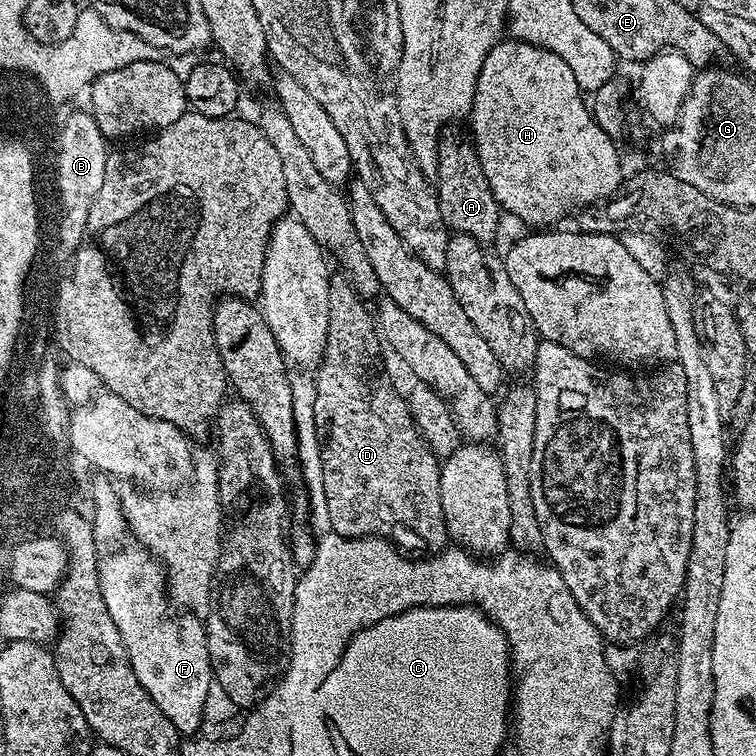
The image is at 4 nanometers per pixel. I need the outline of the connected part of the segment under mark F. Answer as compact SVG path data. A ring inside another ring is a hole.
M96 484L92 488L92 504L90 519L100 555L102 598L110 618L114 618L114 626L118 626L118 634L122 634L130 666L134 666L142 690L174 722L181 737L195 737L200 724L205 723L203 706L214 681L205 625L196 614L172 616L164 565L143 544L134 542L118 492L116 496L110 485Z

